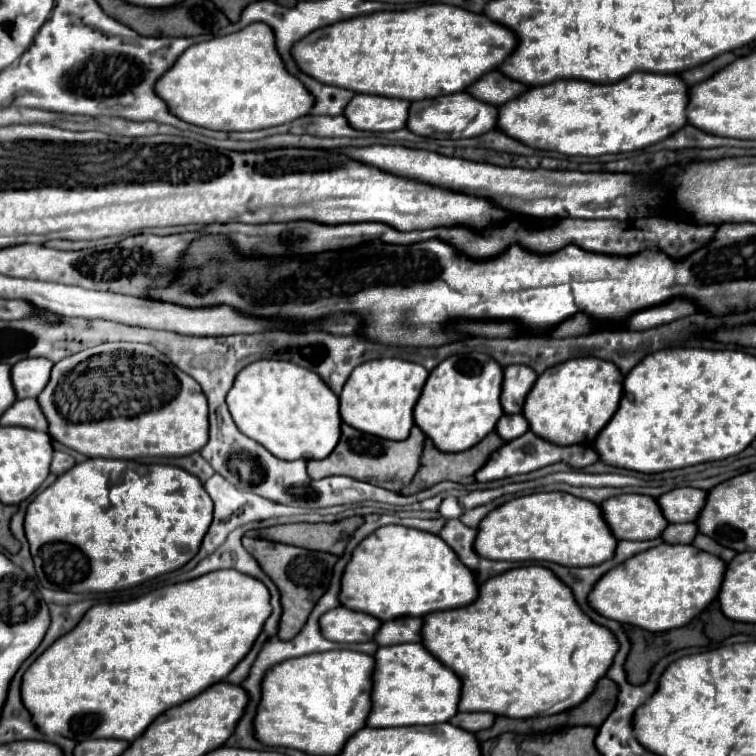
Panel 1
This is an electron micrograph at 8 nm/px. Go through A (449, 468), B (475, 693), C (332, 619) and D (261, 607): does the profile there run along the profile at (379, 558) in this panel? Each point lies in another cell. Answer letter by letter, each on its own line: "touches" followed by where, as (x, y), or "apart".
A: apart
B: touches (456, 608)
C: touches (362, 612)
D: apart

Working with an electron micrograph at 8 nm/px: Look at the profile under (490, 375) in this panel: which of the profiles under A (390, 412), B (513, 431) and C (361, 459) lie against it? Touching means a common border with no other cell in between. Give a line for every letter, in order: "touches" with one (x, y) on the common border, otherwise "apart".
A: touches (418, 398)
B: touches (497, 421)
C: touches (421, 430)

